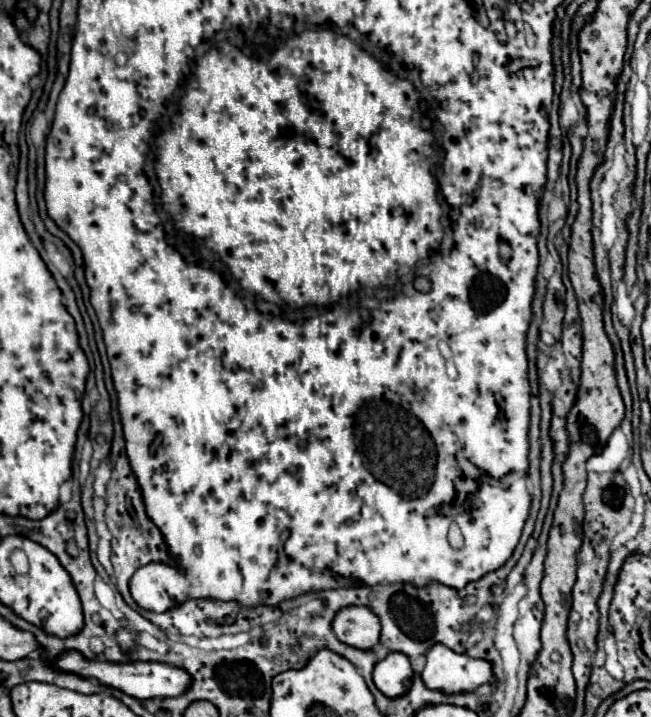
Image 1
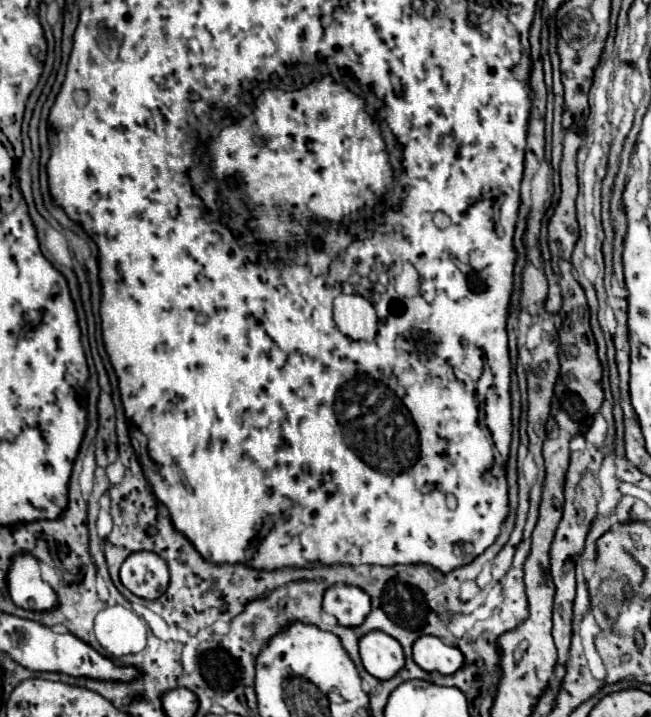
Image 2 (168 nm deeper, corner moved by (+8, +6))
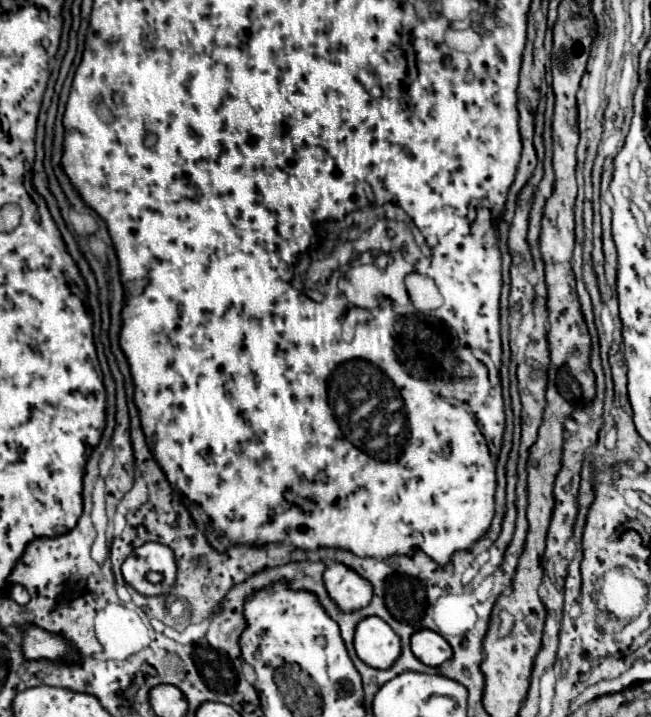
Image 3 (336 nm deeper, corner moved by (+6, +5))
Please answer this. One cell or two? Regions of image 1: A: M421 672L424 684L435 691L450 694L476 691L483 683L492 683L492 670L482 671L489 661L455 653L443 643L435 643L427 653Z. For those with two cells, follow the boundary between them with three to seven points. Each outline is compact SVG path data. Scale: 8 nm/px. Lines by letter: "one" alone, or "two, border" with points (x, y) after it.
A: one

